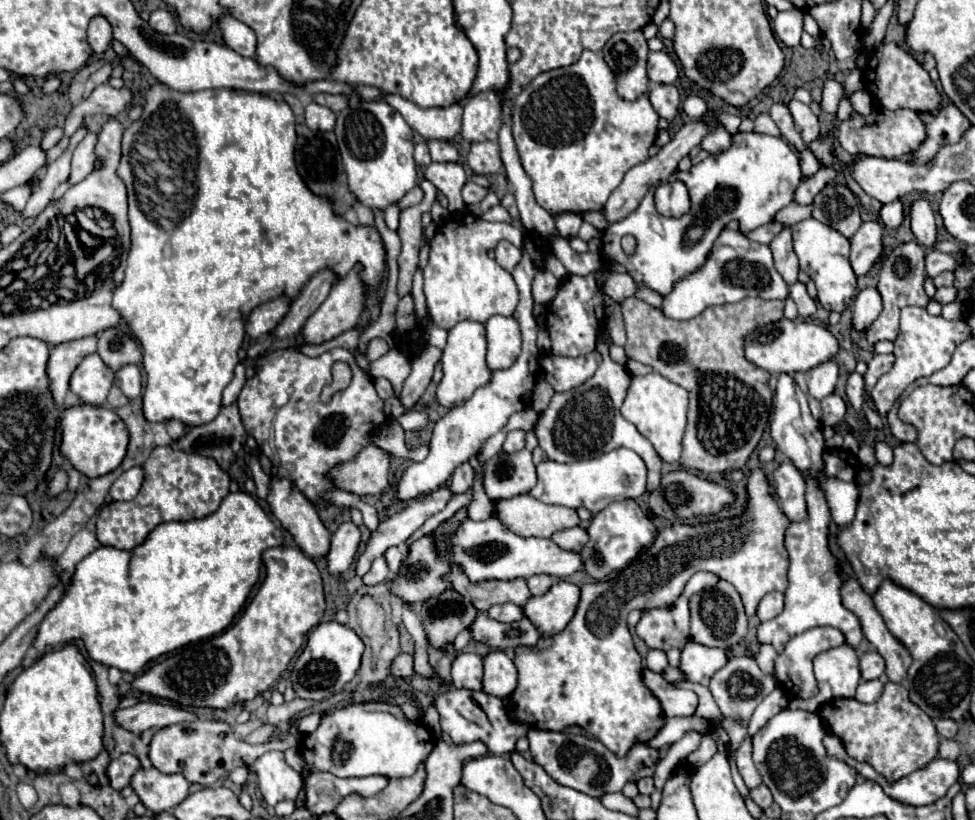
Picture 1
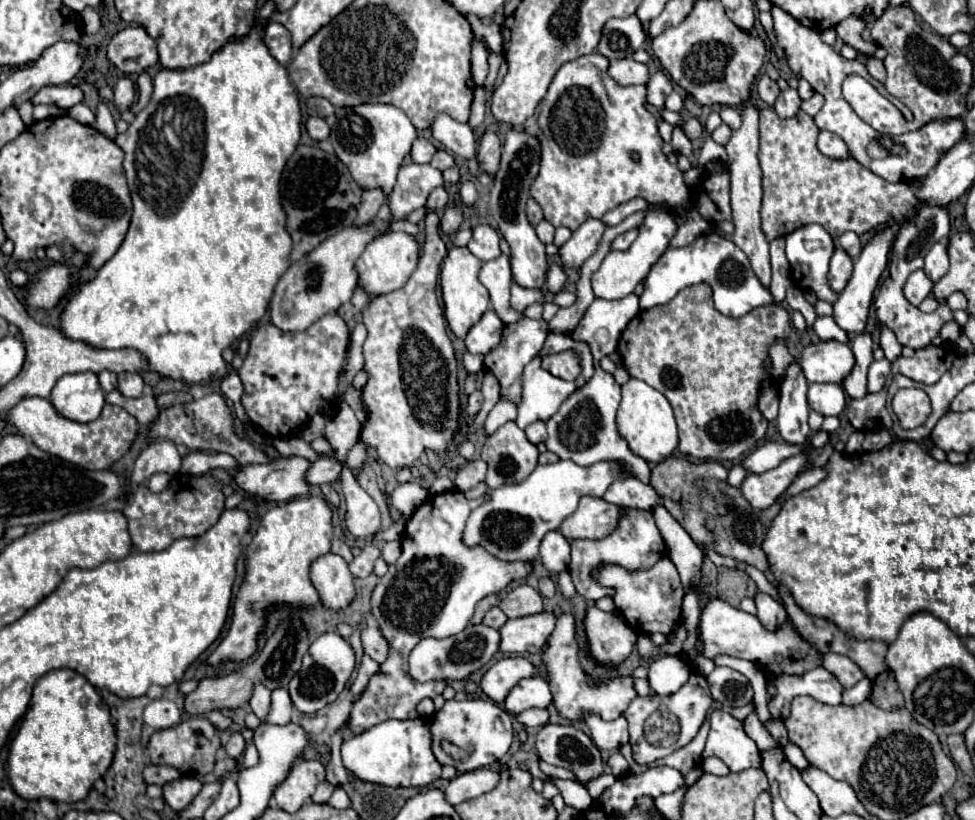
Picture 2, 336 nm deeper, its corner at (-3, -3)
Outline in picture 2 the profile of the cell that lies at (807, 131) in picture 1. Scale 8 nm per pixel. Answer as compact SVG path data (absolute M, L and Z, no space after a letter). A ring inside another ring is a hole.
M785 89L781 91L777 103L773 105L773 109L777 111L779 117L783 119L791 119L791 117L797 117L797 113L801 111L801 97L795 89Z

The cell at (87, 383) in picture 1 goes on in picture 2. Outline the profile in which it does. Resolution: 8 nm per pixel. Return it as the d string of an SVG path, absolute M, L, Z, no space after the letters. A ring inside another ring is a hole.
M95 373L63 375L51 391L51 403L63 417L77 423L91 423L101 415L105 391Z

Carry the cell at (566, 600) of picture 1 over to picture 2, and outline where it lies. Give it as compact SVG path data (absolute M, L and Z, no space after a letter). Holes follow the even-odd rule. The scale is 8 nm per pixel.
M541 611L537 615L527 615L519 619L509 619L501 629L501 651L511 655L533 655L537 653L547 637L553 633L557 623L555 613Z

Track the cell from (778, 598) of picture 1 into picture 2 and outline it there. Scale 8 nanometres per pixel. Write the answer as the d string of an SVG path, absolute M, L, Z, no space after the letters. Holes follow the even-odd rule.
M757 593L755 595L755 603L757 603L757 617L759 621L767 627L767 629L775 629L777 625L781 625L787 619L787 611L783 609L783 605L773 599L767 593Z

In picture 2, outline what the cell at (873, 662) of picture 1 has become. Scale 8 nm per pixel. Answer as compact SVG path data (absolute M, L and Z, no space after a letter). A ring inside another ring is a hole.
M827 653L823 655L823 667L827 671L831 671L843 687L853 687L855 683L859 683L859 679L863 679L863 671L845 655L839 653Z

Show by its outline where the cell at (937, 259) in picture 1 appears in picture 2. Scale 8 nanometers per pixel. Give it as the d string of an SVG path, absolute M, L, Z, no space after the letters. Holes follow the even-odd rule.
M923 269L909 275L909 279L905 283L905 297L913 305L919 305L925 297L931 295L931 291L933 291L933 281L927 277L927 273Z

